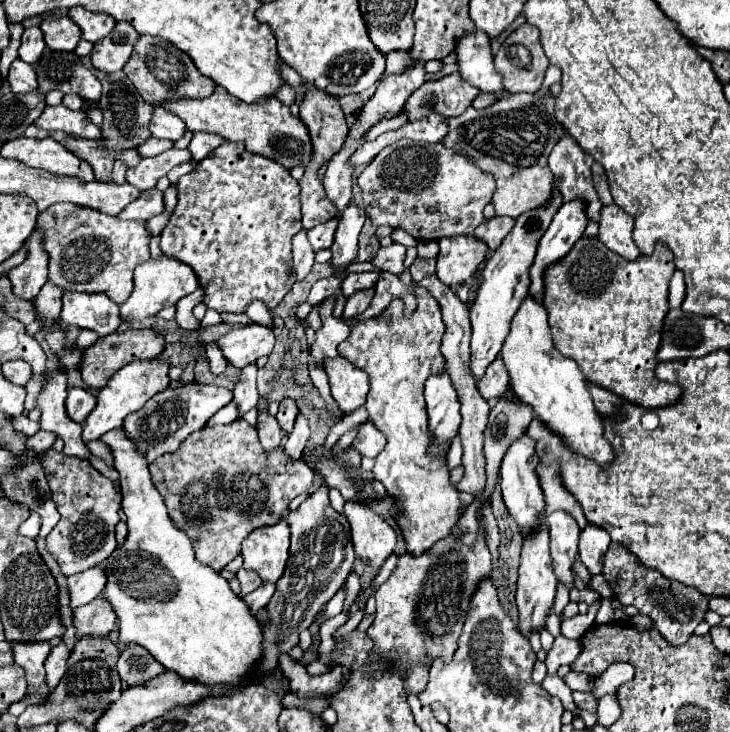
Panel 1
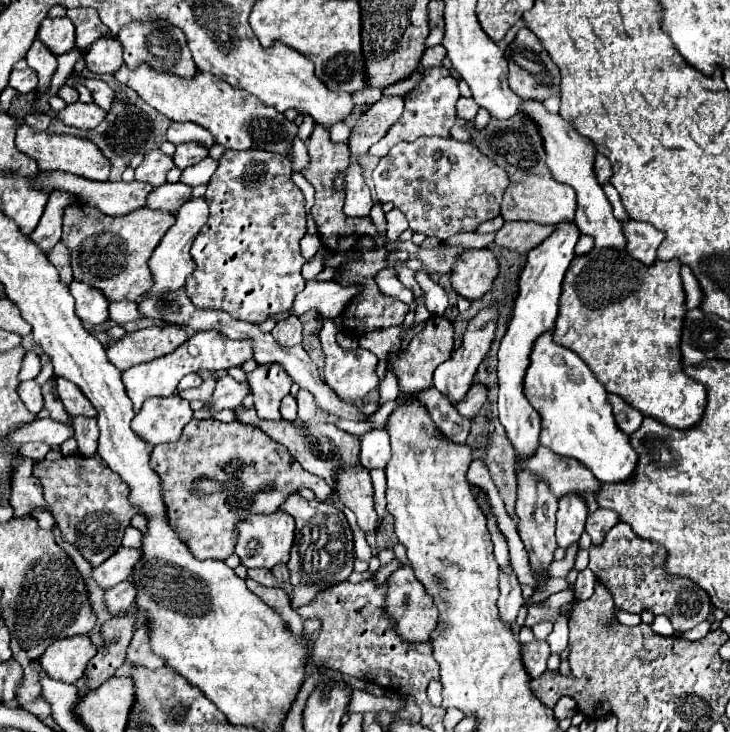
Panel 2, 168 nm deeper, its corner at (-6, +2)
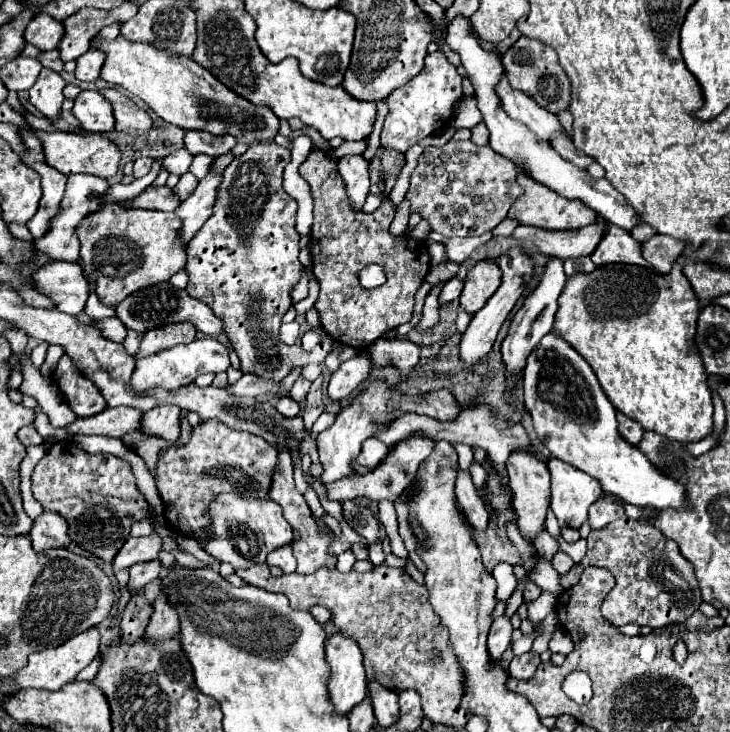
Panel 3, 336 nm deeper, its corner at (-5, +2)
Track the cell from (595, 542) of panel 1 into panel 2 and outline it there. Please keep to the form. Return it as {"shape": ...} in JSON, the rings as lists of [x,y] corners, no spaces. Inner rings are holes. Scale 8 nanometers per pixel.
{"shape":[[[598,508],[594,514],[588,516],[586,520],[586,532],[592,536],[592,544],[598,544],[604,540],[604,534],[608,534],[608,530],[618,524],[618,514],[612,510],[604,510]]]}

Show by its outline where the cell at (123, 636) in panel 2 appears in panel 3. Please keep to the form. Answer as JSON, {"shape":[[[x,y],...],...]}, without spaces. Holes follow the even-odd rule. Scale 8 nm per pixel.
{"shape":[[[137,594],[129,600],[125,608],[125,616],[121,620],[121,640],[131,644],[143,636],[147,620],[153,612],[153,606],[145,600],[143,594]]]}

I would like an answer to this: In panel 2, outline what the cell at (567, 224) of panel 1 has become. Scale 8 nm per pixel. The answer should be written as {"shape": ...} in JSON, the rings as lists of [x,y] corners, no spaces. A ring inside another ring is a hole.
{"shape":[[[564,222],[556,226],[556,234],[552,234],[548,242],[542,242],[536,250],[532,250],[532,254],[528,254],[526,268],[520,276],[520,292],[514,304],[514,314],[500,342],[498,410],[500,410],[500,422],[506,428],[506,434],[518,458],[528,458],[528,454],[534,454],[538,446],[538,436],[540,436],[540,416],[536,414],[532,404],[526,400],[522,392],[522,380],[530,364],[530,352],[536,338],[548,330],[554,330],[554,322],[558,316],[558,298],[562,292],[562,278],[574,258],[574,246],[578,238],[580,238],[580,232],[576,232],[574,222]]]}

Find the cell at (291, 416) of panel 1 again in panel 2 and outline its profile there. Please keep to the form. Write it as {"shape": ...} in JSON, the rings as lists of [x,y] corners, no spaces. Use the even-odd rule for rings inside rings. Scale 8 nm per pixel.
{"shape":[[[284,396],[282,398],[282,404],[280,404],[280,414],[282,414],[282,418],[284,420],[296,420],[296,400],[294,400],[294,396]]]}

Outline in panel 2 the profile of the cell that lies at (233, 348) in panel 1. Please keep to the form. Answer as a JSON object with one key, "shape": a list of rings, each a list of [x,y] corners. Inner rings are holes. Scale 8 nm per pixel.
{"shape":[[[208,330],[208,332],[196,332],[192,338],[188,338],[182,346],[178,346],[172,354],[166,354],[158,360],[146,362],[146,364],[138,364],[134,368],[128,368],[126,372],[122,372],[122,382],[126,386],[126,394],[130,396],[130,400],[134,402],[134,412],[138,412],[144,404],[144,400],[154,398],[154,396],[172,396],[178,382],[192,372],[198,370],[210,370],[210,372],[218,372],[218,370],[228,370],[232,366],[240,366],[242,362],[252,358],[252,348],[250,342],[240,342],[240,340],[228,340],[222,334]]]}

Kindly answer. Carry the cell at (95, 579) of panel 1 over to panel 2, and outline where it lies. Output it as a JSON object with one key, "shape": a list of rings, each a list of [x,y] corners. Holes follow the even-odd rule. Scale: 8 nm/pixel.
{"shape":[[[120,546],[114,556],[110,556],[104,564],[94,568],[94,578],[102,588],[112,588],[122,580],[128,580],[132,576],[132,570],[136,562],[140,560],[142,550],[140,548],[126,548]]]}

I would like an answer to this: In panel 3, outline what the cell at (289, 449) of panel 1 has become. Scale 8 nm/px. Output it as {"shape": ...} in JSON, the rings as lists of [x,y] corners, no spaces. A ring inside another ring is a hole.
{"shape":[[[299,378],[299,380],[293,384],[293,388],[291,388],[291,398],[293,398],[295,402],[299,402],[299,404],[305,402],[305,398],[307,398],[307,394],[309,394],[309,386],[311,386],[311,382]]]}

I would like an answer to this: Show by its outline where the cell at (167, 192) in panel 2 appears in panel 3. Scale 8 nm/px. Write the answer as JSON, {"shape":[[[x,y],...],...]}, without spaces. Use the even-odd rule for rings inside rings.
{"shape":[[[185,172],[181,178],[179,178],[179,182],[177,182],[177,186],[173,188],[173,192],[175,192],[175,196],[179,198],[179,200],[185,200],[193,190],[195,190],[195,186],[197,186],[197,178],[191,174],[191,172]]]}

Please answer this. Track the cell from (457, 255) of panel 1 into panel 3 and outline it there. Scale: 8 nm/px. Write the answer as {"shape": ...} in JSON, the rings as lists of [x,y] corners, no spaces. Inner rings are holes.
{"shape":[[[493,260],[477,262],[465,278],[465,288],[461,292],[461,308],[471,316],[485,306],[485,302],[495,294],[501,284],[501,270]]]}

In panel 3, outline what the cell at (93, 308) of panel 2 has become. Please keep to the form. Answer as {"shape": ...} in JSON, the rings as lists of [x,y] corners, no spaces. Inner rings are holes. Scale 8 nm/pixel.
{"shape":[[[45,264],[35,274],[35,284],[55,302],[61,312],[77,316],[85,310],[85,302],[89,298],[89,282],[83,278],[83,270],[79,264]]]}

